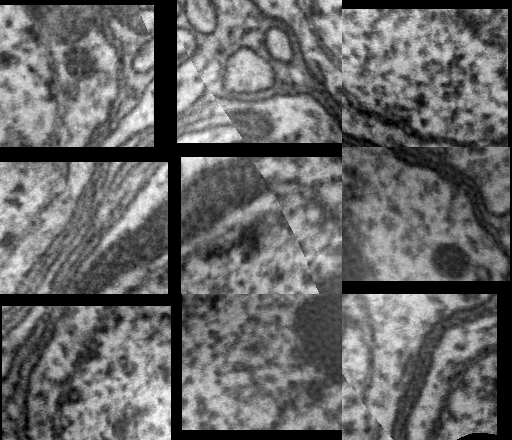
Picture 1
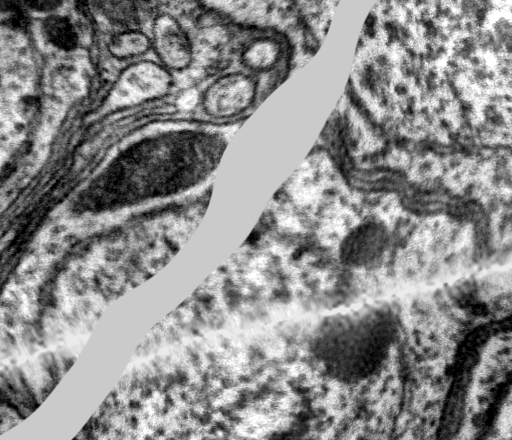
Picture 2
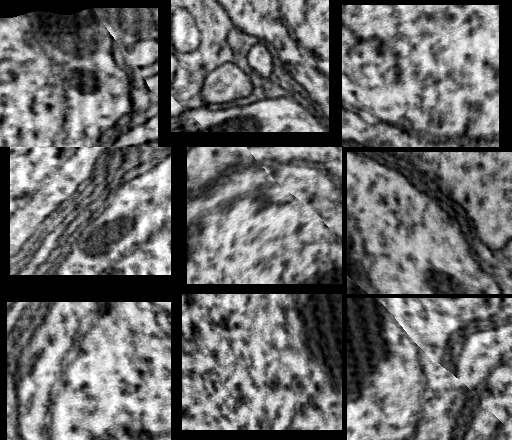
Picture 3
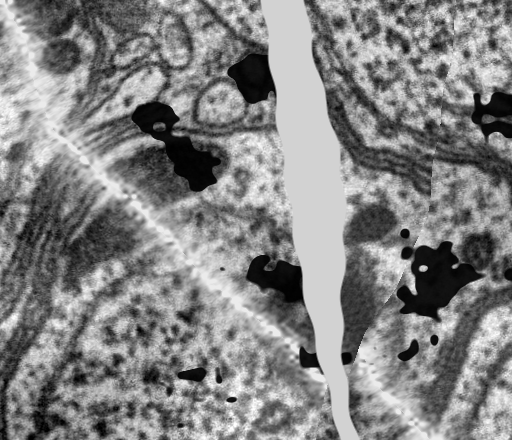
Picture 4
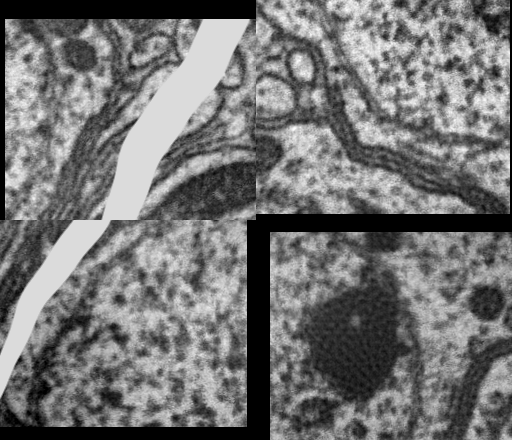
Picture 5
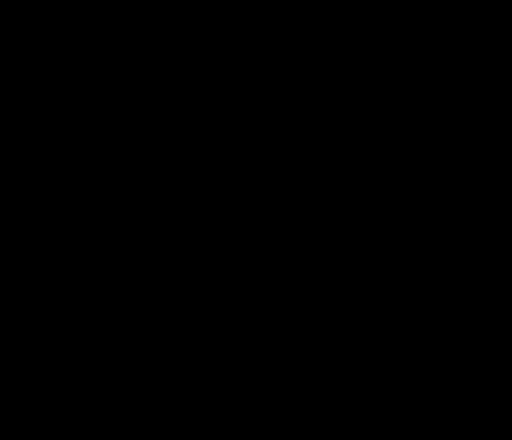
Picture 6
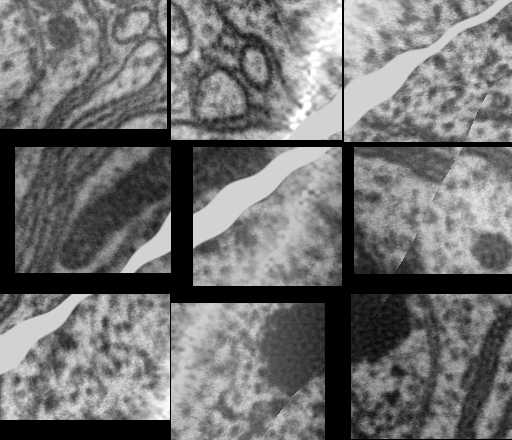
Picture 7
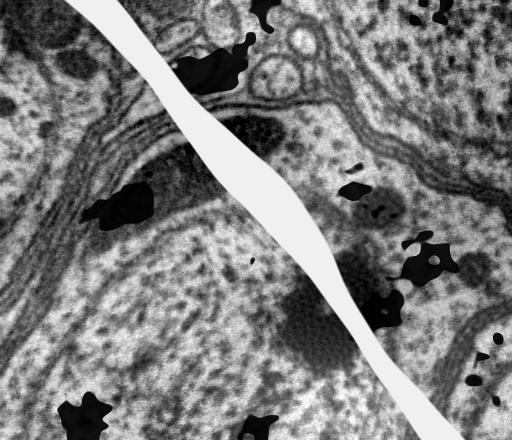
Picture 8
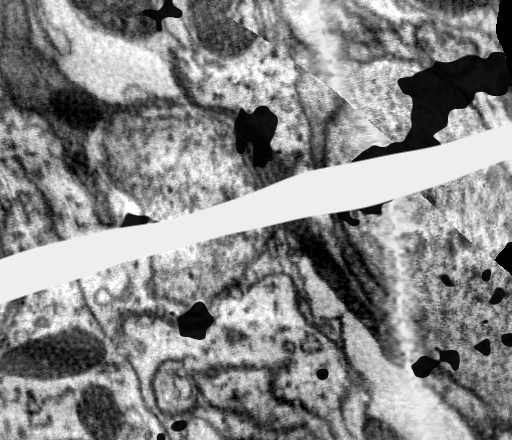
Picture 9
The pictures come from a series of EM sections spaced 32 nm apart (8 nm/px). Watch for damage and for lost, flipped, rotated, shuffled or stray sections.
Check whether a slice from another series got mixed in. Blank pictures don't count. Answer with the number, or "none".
9

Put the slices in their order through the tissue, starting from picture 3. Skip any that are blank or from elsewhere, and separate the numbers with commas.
3, 7, 1, 5, 4, 8, 2

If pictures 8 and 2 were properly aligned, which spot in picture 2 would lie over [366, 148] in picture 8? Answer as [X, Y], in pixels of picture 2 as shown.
[354, 190]

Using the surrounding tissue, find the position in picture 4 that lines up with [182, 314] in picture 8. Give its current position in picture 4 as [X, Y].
[177, 336]

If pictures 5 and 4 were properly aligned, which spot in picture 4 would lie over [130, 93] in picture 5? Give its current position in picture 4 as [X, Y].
[104, 95]

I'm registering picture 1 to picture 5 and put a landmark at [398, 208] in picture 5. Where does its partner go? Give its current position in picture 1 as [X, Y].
[383, 179]

